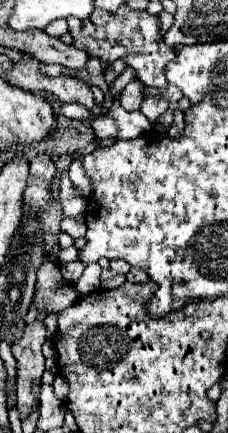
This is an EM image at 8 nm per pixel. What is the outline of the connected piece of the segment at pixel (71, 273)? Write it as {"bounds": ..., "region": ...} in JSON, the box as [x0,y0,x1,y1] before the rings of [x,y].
{"bounds":[62,260,84,282],"region":[[[76,260],[76,262],[68,262],[68,264],[62,264],[62,268],[64,268],[64,276],[68,276],[68,280],[76,282],[76,280],[80,278],[82,270],[84,270],[84,264],[80,264],[80,262]]]}

